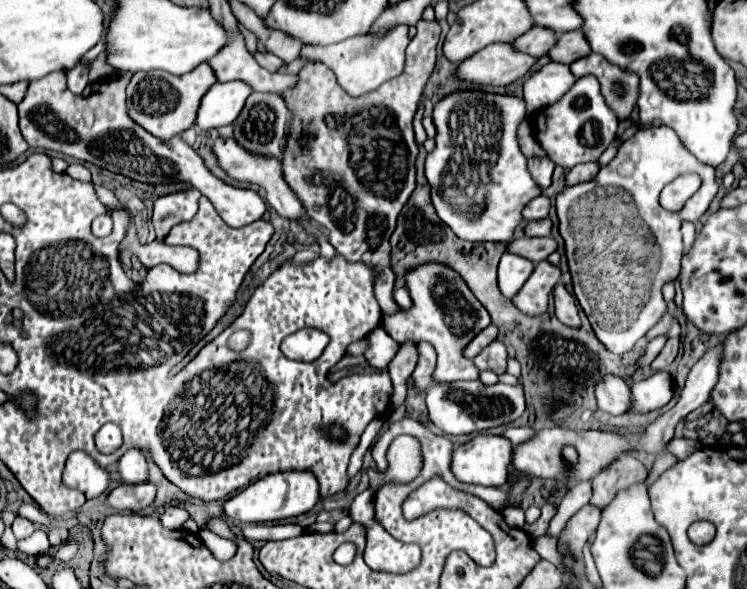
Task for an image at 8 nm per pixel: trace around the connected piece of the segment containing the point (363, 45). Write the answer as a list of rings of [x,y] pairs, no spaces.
[[[394,26],[382,36],[354,36],[338,44],[330,46],[312,46],[312,44],[302,44],[300,58],[304,60],[314,60],[326,64],[338,78],[338,84],[352,96],[360,96],[364,92],[370,92],[384,84],[390,78],[396,78],[400,70],[404,68],[404,50],[408,46],[408,26]]]

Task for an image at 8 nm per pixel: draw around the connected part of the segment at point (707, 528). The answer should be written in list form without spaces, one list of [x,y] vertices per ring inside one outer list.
[[[699,520],[694,522],[688,529],[688,537],[694,544],[707,544],[715,534],[715,526],[708,521]]]

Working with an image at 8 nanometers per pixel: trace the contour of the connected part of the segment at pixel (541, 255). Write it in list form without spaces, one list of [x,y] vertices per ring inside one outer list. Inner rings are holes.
[[[522,236],[518,240],[512,240],[506,248],[506,252],[510,254],[518,254],[522,258],[528,258],[530,262],[542,262],[546,260],[552,252],[556,250],[556,240],[554,238],[528,238]]]

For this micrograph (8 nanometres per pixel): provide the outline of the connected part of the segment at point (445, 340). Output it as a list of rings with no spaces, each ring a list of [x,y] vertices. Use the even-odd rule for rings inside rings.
[[[442,264],[420,266],[406,276],[410,296],[414,306],[410,310],[400,311],[394,315],[383,315],[380,326],[398,342],[418,343],[426,340],[437,352],[436,382],[456,382],[456,380],[478,380],[479,370],[472,359],[462,356],[462,348],[490,324],[486,308],[476,300],[470,288],[456,276],[456,272],[444,268]]]

